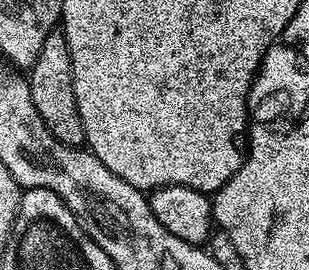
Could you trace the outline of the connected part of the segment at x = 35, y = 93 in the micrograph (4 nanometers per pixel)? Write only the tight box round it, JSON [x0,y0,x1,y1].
[26,31,84,145]

